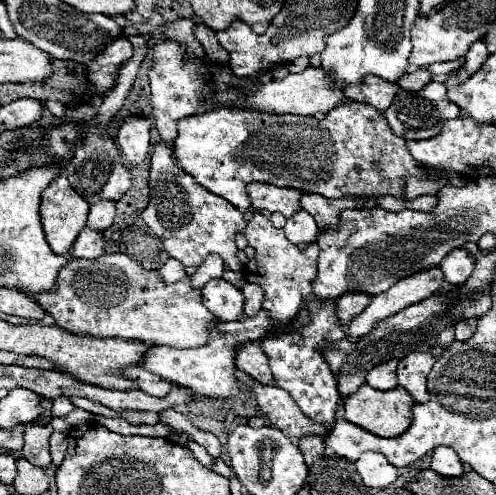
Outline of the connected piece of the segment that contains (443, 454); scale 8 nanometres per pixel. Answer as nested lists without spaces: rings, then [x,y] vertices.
[[[437,447],[431,455],[431,469],[443,477],[459,477],[463,473],[463,463],[449,447]]]

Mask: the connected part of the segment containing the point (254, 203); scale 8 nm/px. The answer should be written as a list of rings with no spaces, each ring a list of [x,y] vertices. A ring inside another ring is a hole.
[[[249,183],[247,195],[251,199],[251,207],[257,211],[271,211],[281,213],[285,217],[293,217],[299,207],[301,193],[289,187],[277,187],[271,183]]]

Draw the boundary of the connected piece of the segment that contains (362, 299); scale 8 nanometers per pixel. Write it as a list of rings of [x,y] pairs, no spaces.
[[[347,293],[341,295],[337,301],[337,311],[339,311],[339,319],[343,325],[347,325],[355,315],[359,315],[367,305],[369,305],[371,295],[361,295],[361,293]]]

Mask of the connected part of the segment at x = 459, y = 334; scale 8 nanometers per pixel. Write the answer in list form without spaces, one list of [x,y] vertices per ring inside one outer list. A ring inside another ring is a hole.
[[[465,319],[465,321],[455,325],[455,339],[457,341],[467,341],[467,339],[473,337],[475,329],[477,329],[477,319]]]

